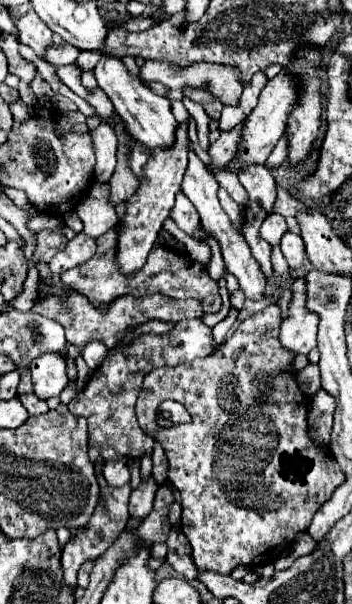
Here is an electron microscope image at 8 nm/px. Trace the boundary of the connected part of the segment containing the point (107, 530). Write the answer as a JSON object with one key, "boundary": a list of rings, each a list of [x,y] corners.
{"boundary":[[[94,463],[94,467],[96,467],[98,483],[100,483],[100,499],[98,499],[98,505],[96,505],[90,521],[84,527],[70,531],[72,537],[70,537],[70,541],[62,549],[64,579],[72,587],[76,587],[76,573],[82,567],[82,563],[98,559],[118,539],[118,535],[122,533],[122,529],[128,525],[128,519],[130,519],[130,513],[128,513],[128,495],[130,495],[132,489],[130,487],[112,487],[112,485],[108,485],[106,479],[104,479],[104,475],[102,475],[102,465]]]}

